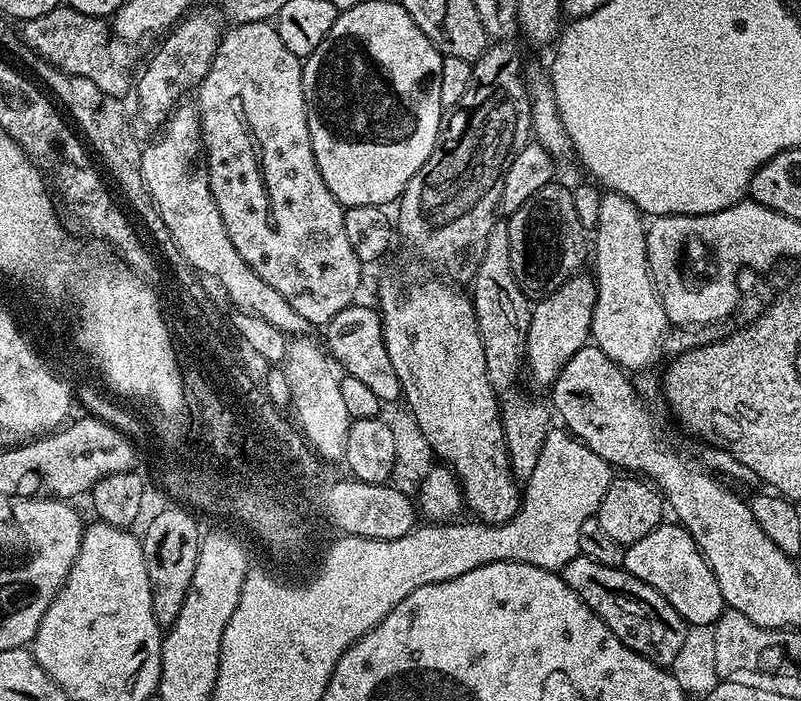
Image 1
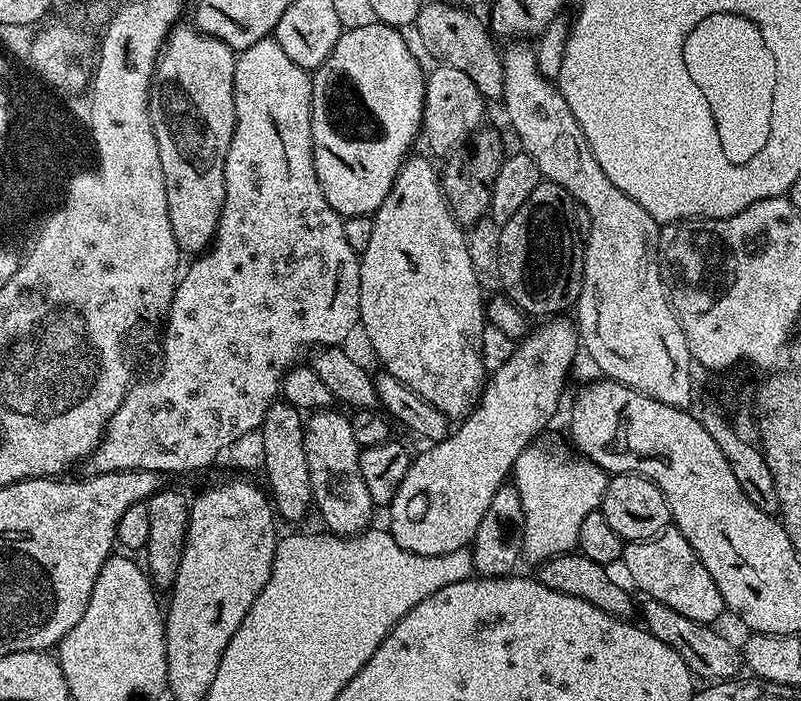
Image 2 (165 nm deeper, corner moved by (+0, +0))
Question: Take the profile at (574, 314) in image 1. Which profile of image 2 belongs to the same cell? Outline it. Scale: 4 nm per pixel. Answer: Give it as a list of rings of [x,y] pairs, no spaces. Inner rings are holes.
[[[548,318],[540,324],[536,329],[528,335],[525,335],[523,339],[519,341],[520,344],[500,365],[496,368],[496,373],[491,373],[490,379],[485,383],[480,398],[476,402],[475,408],[468,413],[467,416],[463,417],[459,421],[458,427],[460,429],[453,431],[448,435],[445,440],[437,440],[429,443],[428,448],[420,457],[413,459],[408,465],[406,474],[402,478],[402,486],[398,486],[396,491],[396,497],[392,499],[392,503],[387,505],[386,512],[388,512],[388,524],[387,527],[390,529],[394,542],[398,542],[398,546],[402,546],[402,550],[407,552],[413,552],[414,554],[422,554],[423,556],[437,556],[438,554],[450,554],[454,550],[459,548],[468,548],[471,545],[474,534],[478,530],[478,522],[482,522],[482,518],[486,514],[487,508],[490,506],[490,498],[494,498],[494,494],[498,494],[498,490],[503,484],[511,477],[512,467],[516,465],[516,459],[518,454],[522,454],[522,450],[526,450],[528,445],[533,443],[537,439],[536,436],[552,419],[556,416],[556,411],[560,408],[560,399],[564,396],[564,383],[568,380],[568,371],[572,368],[572,363],[576,360],[576,351],[581,351],[582,345],[580,342],[579,331],[571,319],[568,318]]]

